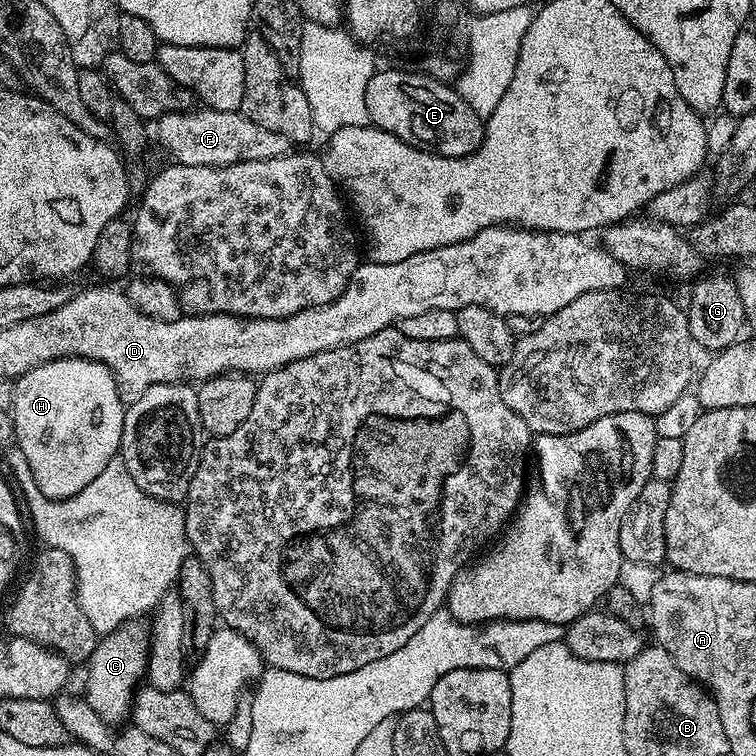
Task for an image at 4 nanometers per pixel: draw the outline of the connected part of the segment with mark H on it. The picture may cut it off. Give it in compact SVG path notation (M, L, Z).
M68 356L65 360L46 362L26 374L16 377L12 389L10 415L14 429L14 444L22 450L38 482L38 490L51 500L65 500L90 486L112 460L117 459L124 425L125 405L120 400L112 372L97 360Z

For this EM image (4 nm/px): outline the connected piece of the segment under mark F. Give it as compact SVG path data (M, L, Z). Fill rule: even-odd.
M207 106L186 112L171 112L155 121L156 136L160 144L172 155L171 159L186 166L230 166L251 160L265 160L285 156L290 145L282 134L265 130L255 122L250 122L244 113L219 112Z

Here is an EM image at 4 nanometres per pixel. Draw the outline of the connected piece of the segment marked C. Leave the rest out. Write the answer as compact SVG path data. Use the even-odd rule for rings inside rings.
M138 620L128 621L116 631L99 639L94 654L86 664L88 674L84 699L90 708L109 724L123 723L129 717L139 685L138 680L142 680L147 673L150 636L147 627L140 623L142 622Z

